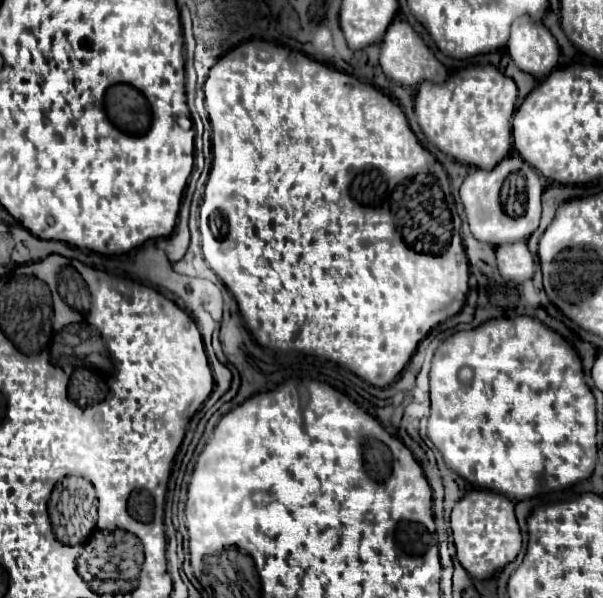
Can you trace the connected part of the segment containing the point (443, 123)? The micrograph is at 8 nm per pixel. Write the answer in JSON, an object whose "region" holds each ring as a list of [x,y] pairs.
{"region":[[[476,65],[454,72],[440,85],[430,81],[420,83],[414,111],[426,139],[434,143],[442,153],[454,157],[458,163],[474,165],[480,169],[494,169],[494,165],[498,165],[498,161],[502,161],[502,157],[506,157],[510,151],[510,143],[512,143],[510,121],[516,109],[516,97],[518,97],[518,89],[510,77],[500,73],[494,65]]]}

